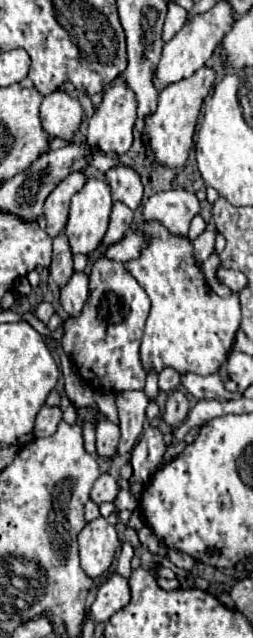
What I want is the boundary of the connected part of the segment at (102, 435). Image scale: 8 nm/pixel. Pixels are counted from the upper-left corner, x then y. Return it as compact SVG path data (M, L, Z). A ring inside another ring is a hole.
M100 421L96 425L96 453L104 459L114 459L116 457L116 447L120 439L120 429L118 425L106 421Z

